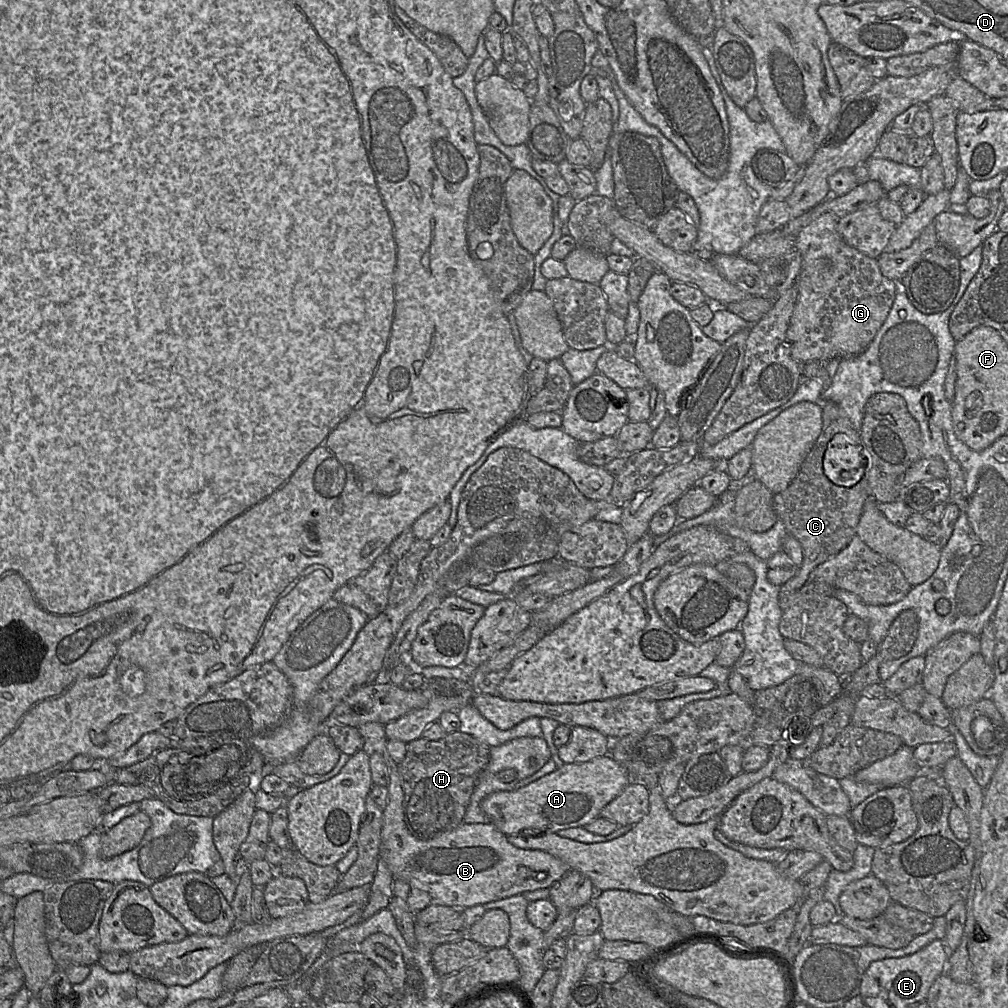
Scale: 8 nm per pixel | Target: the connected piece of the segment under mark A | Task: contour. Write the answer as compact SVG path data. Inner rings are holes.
M604 755L584 763L564 763L552 773L520 789L493 792L482 800L481 809L490 818L490 823L506 836L556 833L567 828L583 827L592 822L630 782L631 777L626 769L610 755Z

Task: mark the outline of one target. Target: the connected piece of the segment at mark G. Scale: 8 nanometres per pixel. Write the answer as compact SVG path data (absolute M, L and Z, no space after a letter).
M824 213L804 227L795 240L795 249L802 256L802 269L796 282L798 296L786 340L792 358L800 365L811 361L844 359L864 351L884 323L899 289L897 281L883 276L877 259L862 254L843 241L837 231L838 220L832 213Z

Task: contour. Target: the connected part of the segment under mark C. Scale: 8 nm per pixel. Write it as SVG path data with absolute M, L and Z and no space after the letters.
M823 401L822 428L818 438L802 462L796 477L784 491L773 496L773 508L778 519L783 522L788 534L798 540L803 551L803 562L794 577L779 586L778 602L783 612L808 591L814 591L816 567L838 554L856 535L864 505L871 498L868 485L869 469L870 458L860 432L852 426L839 405L832 401Z

